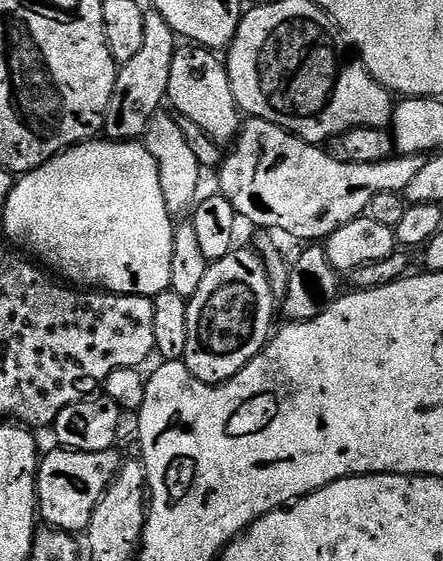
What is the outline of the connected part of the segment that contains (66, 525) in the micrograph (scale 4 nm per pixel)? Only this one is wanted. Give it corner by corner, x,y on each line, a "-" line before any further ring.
53,447
53,450
49,454
42,456
40,458
39,464
37,466
37,511
40,520
44,522
46,526
62,529
65,533
72,533
74,535
81,535
86,532
89,528
89,520
91,515
95,511
95,507
99,503
99,499
107,491
107,487
115,479
115,475
121,469
121,463
123,460
122,454
117,454
118,450
116,448
108,449
107,451
79,451
78,449
67,449
64,447

